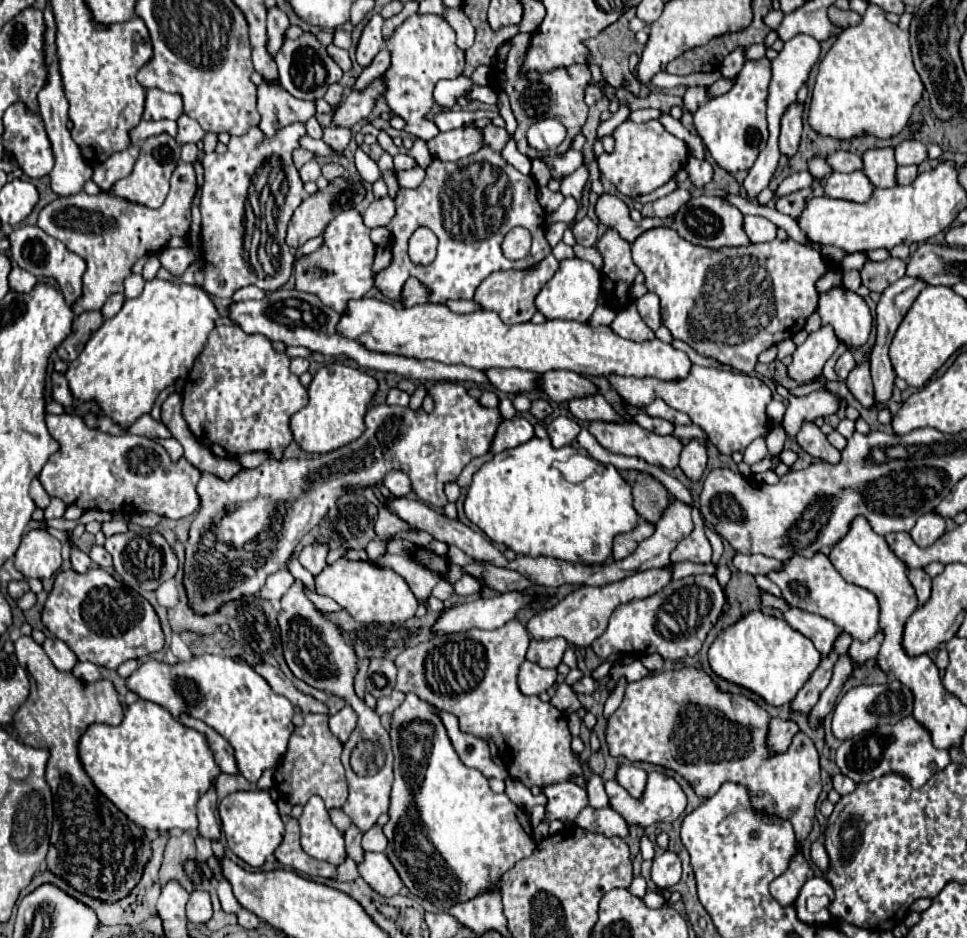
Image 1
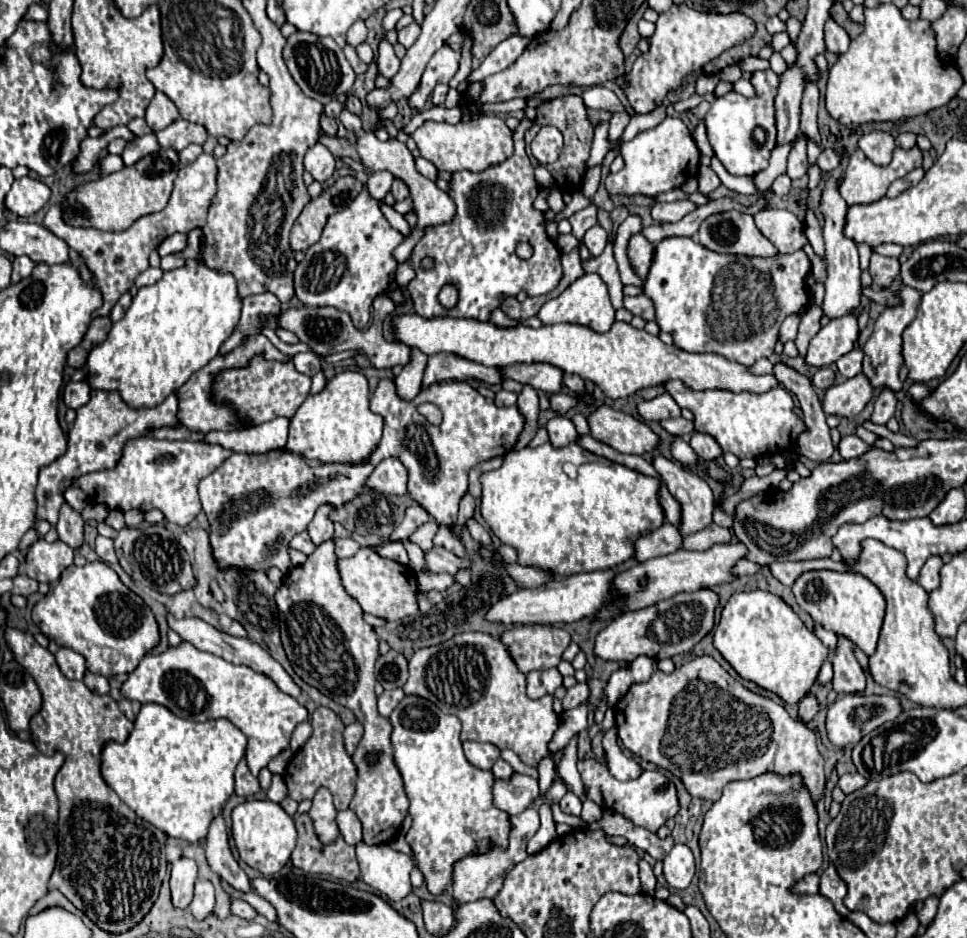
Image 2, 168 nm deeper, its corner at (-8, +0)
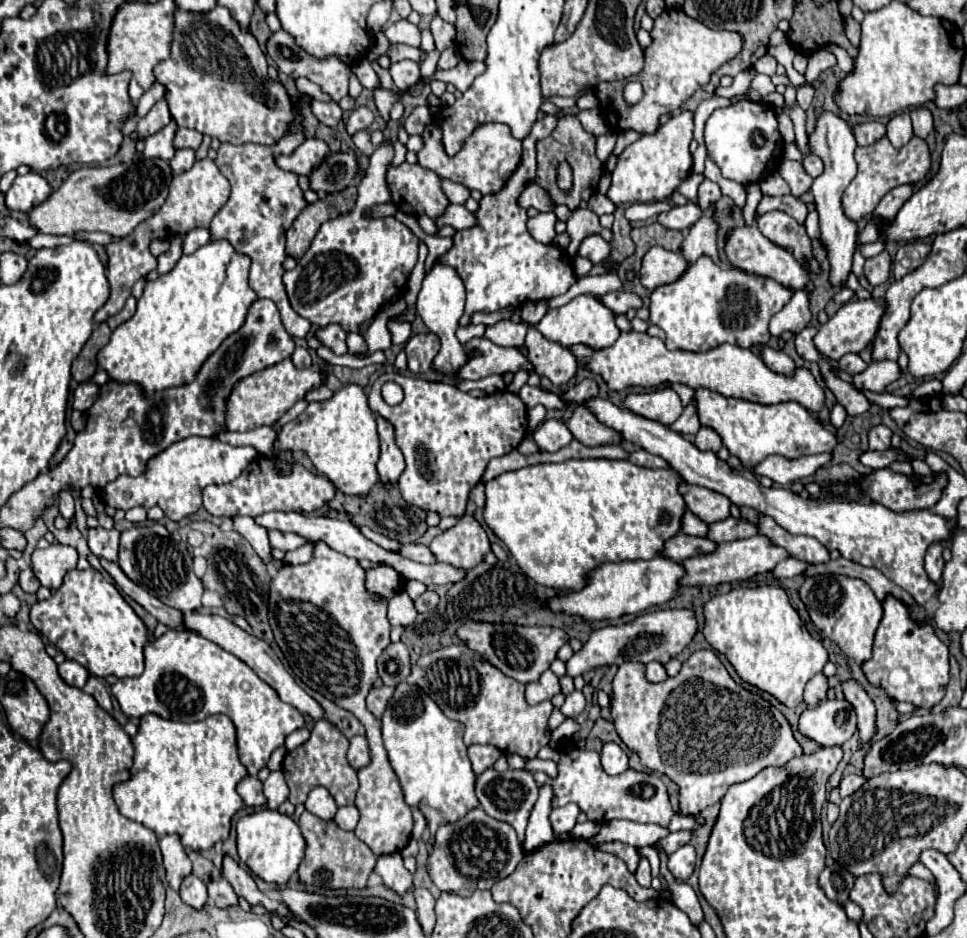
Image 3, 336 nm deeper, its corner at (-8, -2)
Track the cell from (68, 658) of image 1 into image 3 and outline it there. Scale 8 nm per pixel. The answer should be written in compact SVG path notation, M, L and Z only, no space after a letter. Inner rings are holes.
M66 659L62 665L58 665L58 673L64 679L64 683L78 687L78 689L82 689L86 685L86 679L88 679L88 671L80 663L70 661L70 659Z

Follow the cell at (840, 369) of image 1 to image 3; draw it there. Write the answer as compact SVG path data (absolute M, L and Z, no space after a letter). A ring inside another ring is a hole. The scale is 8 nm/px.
M850 353L850 355L844 355L844 357L838 361L838 367L840 367L842 371L850 373L850 375L856 375L856 373L862 373L868 365L862 361L860 355Z

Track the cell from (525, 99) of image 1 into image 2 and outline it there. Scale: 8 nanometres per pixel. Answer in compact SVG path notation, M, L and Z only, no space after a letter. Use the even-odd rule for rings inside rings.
M562 95L562 97L554 97L554 99L548 99L542 105L538 105L536 107L534 125L526 131L526 149L530 147L530 141L534 139L534 135L538 133L538 129L544 127L544 125L554 125L564 135L564 149L562 149L558 161L552 163L552 165L548 165L548 171L552 173L556 187L562 189L562 191L570 191L570 193L580 191L584 175L586 175L586 161L590 157L592 137L594 137L594 127L592 127L590 119L588 119L586 105L584 105L582 97L578 97L578 95Z

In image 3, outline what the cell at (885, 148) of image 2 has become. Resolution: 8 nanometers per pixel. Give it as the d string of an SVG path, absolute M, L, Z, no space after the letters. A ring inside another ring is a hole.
M866 121L854 127L854 135L856 135L858 145L872 145L886 135L886 127L880 121Z

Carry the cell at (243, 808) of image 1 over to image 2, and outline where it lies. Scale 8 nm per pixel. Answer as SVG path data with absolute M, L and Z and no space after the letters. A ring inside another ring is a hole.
M252 799L234 807L232 811L232 837L236 841L240 859L246 861L252 869L260 871L264 877L278 873L296 845L296 829L292 817L274 801Z

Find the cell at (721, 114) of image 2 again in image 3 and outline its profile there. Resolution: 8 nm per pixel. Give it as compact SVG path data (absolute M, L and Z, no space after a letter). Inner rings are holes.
M734 103L724 109L716 109L714 115L706 121L704 141L708 149L708 157L720 167L726 179L738 183L760 183L778 165L778 157L782 155L782 137L778 131L776 113L764 103ZM754 135L764 139L762 145L756 145Z

